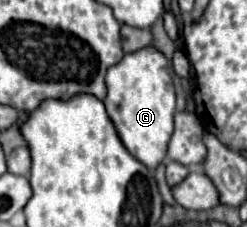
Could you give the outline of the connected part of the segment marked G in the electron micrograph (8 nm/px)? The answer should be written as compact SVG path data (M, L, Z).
M154 47L128 53L120 63L108 69L106 87L108 95L104 99L104 107L116 127L122 145L140 163L156 169L160 163L166 161L166 147L174 129L172 117L176 97L172 77L168 73L168 59Z

